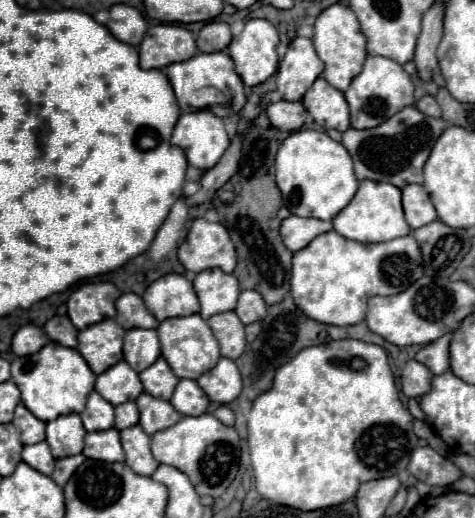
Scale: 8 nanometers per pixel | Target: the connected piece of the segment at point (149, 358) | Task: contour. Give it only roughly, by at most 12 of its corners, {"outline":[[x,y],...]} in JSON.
{"outline":[[128,329],[124,361],[144,371],[160,357],[154,329]]}

